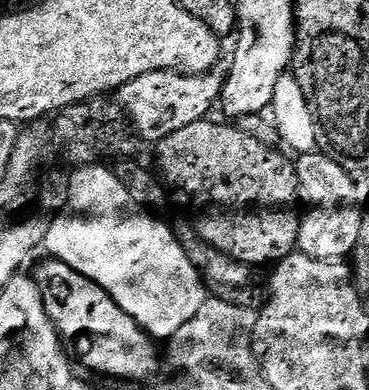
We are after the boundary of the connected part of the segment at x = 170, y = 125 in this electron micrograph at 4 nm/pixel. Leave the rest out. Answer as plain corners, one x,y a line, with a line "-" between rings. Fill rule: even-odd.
178,70
149,72
132,78
132,82
120,89
120,103
135,133
143,141
157,142
168,134
176,134
176,130
184,130
184,126
192,126
192,122
207,119
211,115
210,107
219,103
223,87
223,77
218,74
187,76

